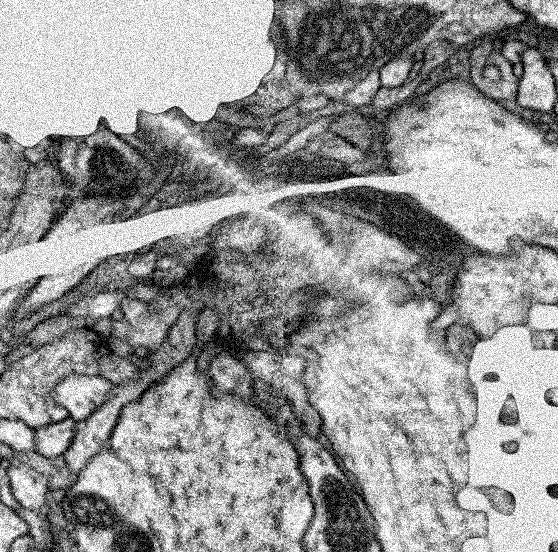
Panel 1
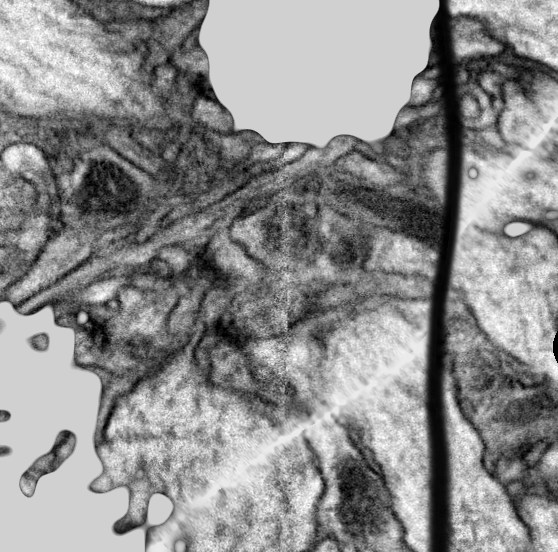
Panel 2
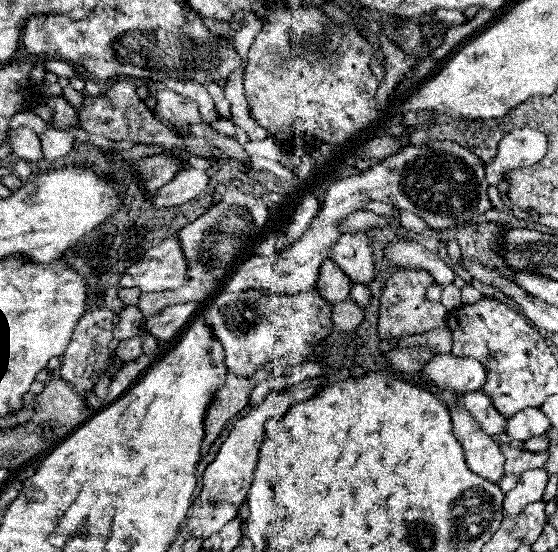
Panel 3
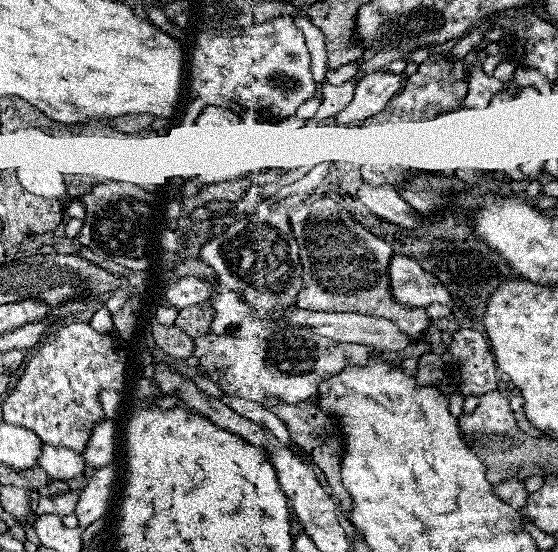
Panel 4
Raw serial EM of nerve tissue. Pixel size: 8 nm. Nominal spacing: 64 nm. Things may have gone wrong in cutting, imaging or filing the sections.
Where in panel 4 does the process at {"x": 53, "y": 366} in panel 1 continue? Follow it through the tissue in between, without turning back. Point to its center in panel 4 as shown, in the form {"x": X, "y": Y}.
{"x": 60, "y": 398}

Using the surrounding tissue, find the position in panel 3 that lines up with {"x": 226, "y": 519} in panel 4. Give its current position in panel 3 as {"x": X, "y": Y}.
{"x": 305, "y": 501}

